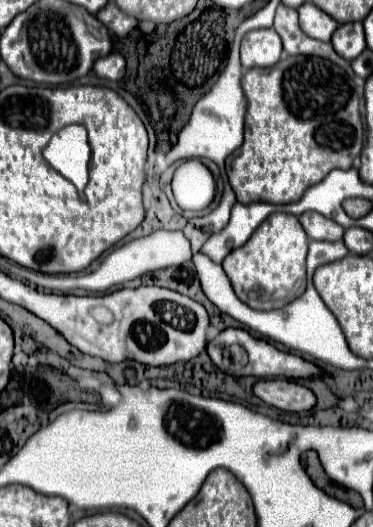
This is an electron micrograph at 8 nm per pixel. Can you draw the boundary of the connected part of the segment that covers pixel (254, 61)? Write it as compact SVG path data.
M256 29L242 39L242 65L252 67L272 67L278 63L282 53L282 41L274 29Z

